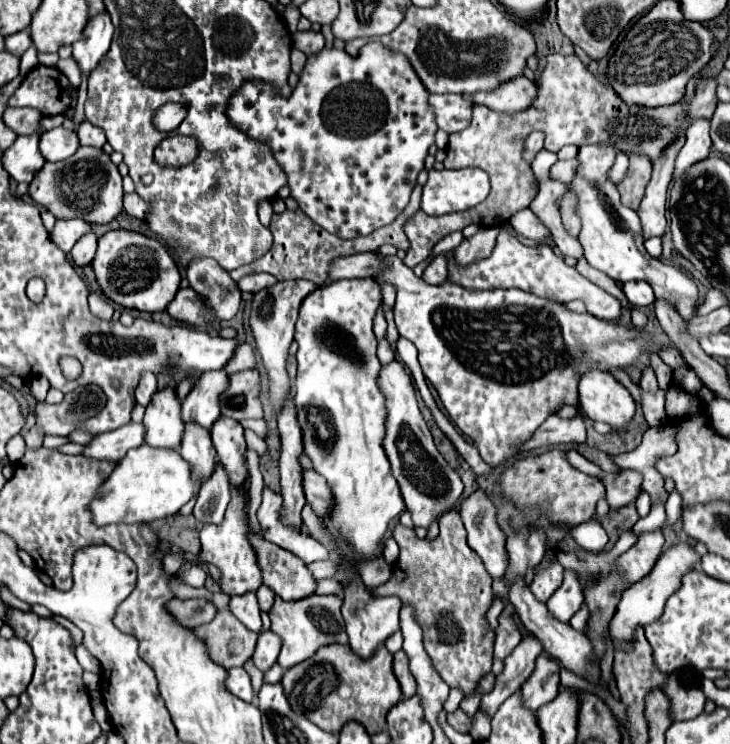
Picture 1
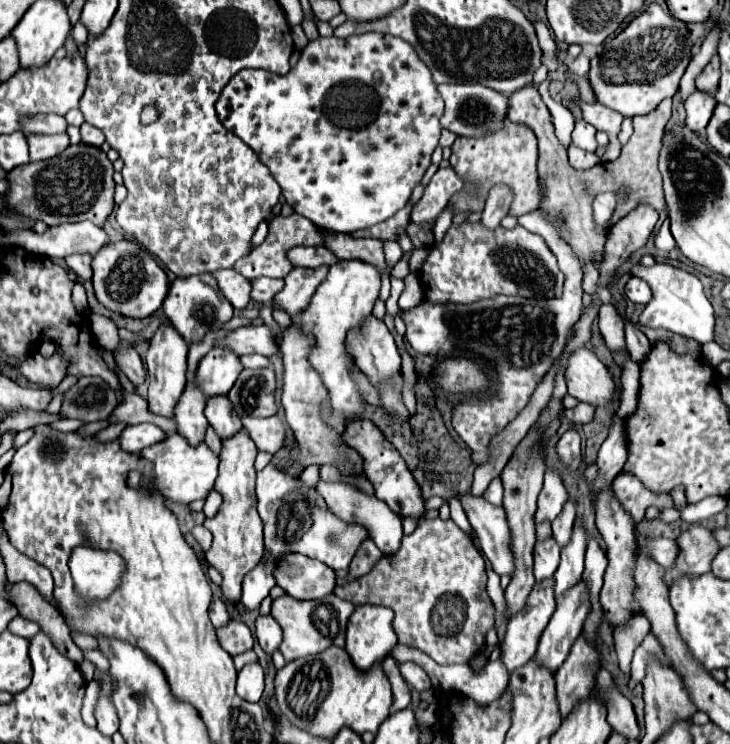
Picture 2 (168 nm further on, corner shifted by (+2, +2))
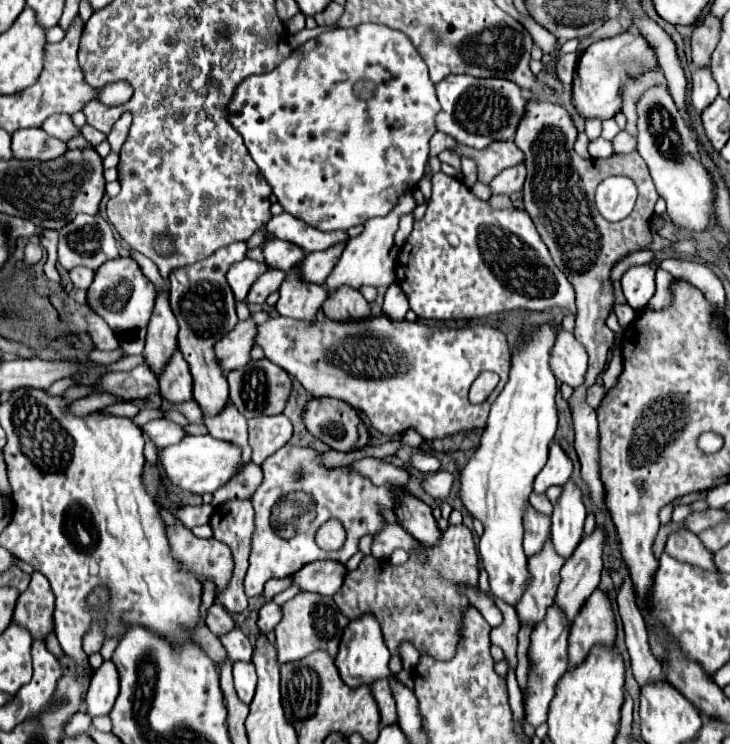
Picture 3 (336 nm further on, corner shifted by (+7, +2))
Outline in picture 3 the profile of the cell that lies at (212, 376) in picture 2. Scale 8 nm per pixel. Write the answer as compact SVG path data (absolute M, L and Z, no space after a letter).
M248 317L244 321L238 321L238 325L214 345L216 357L226 373L244 367L250 361L250 351L254 347L256 331L258 325L254 323L252 317Z

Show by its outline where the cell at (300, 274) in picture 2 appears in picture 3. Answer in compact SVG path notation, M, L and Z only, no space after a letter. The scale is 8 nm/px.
M338 243L338 245L332 245L324 251L316 251L316 253L308 253L302 261L302 273L304 273L304 279L310 281L310 283L318 283L318 285L324 285L326 277L332 273L334 265L338 263L342 251L344 251L346 243Z

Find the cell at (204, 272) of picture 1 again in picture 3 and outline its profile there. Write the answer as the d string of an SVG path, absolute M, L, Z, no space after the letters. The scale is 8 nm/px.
M244 259L236 265L230 267L226 279L234 291L234 297L236 301L244 301L252 283L260 277L260 273L266 273L268 271L268 265L266 263L258 263L254 259Z

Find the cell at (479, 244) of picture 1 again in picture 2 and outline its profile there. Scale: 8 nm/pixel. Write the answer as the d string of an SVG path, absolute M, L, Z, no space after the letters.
M503 185L501 187L493 187L489 191L487 205L485 205L485 211L483 211L483 217L481 217L483 227L497 229L501 219L507 215L509 203L511 203L511 193Z

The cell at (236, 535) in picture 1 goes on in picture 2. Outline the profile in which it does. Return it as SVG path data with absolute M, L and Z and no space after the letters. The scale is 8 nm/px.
M245 431L229 437L223 441L221 449L221 463L219 463L219 477L215 481L215 491L221 493L223 503L215 517L205 519L203 527L213 533L213 545L205 553L205 559L221 571L223 575L223 593L229 601L239 601L241 597L241 583L243 577L261 563L263 557L263 525L257 515L257 497L255 497L255 455L257 447L247 437Z

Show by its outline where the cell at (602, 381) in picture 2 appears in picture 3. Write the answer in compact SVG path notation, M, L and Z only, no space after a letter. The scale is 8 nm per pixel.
M560 327L556 331L556 343L550 351L550 369L554 377L560 383L578 387L584 381L586 367L588 367L586 349L576 341L576 337L570 331Z

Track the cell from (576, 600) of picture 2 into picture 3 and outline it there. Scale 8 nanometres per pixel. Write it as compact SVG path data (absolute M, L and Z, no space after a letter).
M596 525L594 533L584 535L574 553L564 563L560 575L562 581L556 593L556 605L560 605L572 621L586 597L598 587L602 573L602 549L606 543L606 529Z

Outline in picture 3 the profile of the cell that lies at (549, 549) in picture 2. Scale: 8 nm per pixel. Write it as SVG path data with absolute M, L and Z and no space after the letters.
M532 505L524 509L524 551L526 555L534 555L540 551L544 541L550 535L550 517L538 513Z

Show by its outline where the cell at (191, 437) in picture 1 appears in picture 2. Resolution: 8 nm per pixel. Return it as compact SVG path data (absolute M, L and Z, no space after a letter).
M189 377L187 389L181 395L181 401L175 409L175 421L177 421L177 433L189 441L189 445L199 445L205 441L205 429L209 427L207 417L203 415L205 409L205 397L193 389L193 377Z

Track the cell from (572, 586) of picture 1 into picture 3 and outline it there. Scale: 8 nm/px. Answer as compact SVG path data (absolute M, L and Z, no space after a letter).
M570 479L562 485L562 495L558 497L552 513L552 541L556 551L566 559L584 537L584 517L586 507L582 489Z

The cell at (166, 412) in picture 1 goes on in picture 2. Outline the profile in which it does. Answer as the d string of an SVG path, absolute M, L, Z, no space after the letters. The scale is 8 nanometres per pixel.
M171 325L159 327L151 339L145 363L147 363L147 373L149 373L149 395L147 395L149 411L155 415L163 415L163 417L171 419L175 405L177 405L181 393L185 391L185 383L187 383L187 379L185 379L187 343Z

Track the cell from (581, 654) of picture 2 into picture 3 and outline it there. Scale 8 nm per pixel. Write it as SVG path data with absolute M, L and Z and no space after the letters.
M600 587L586 599L580 613L572 623L570 633L570 667L576 667L586 659L590 649L596 643L610 645L616 639L616 619L612 611L612 603L606 591Z

